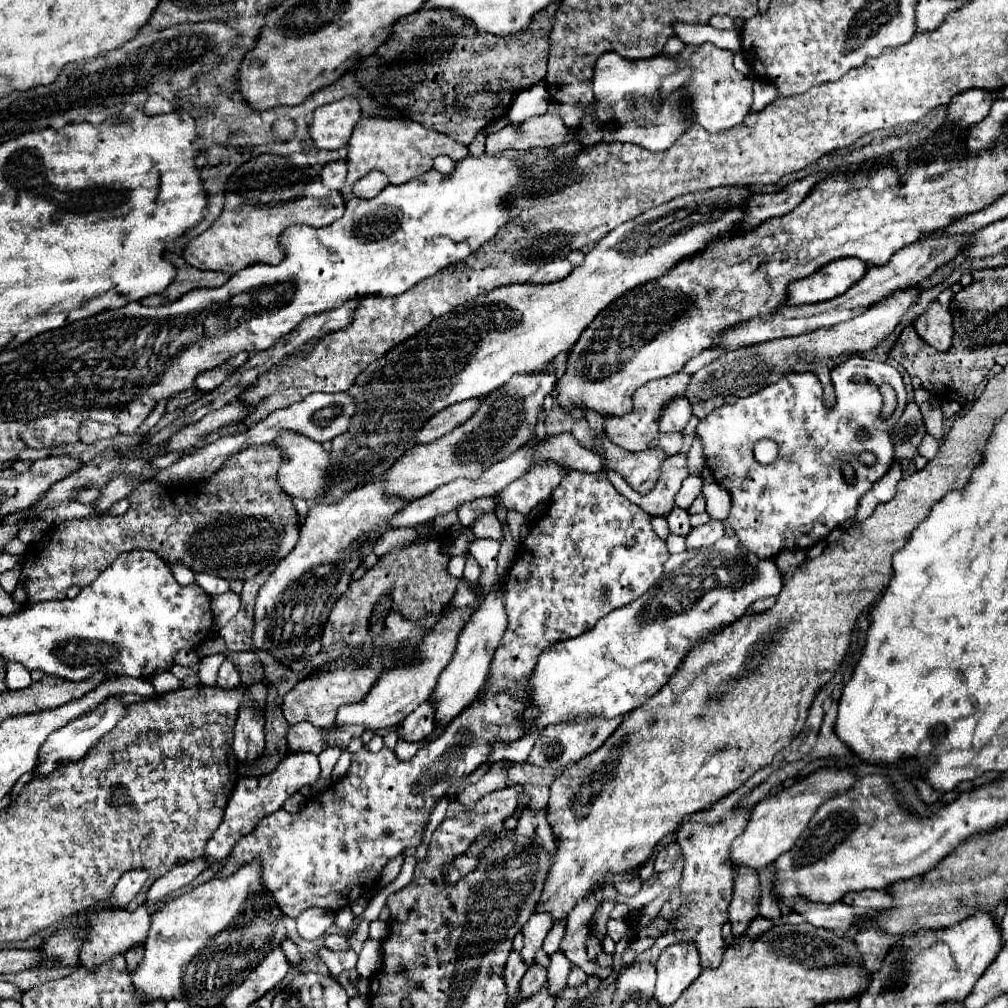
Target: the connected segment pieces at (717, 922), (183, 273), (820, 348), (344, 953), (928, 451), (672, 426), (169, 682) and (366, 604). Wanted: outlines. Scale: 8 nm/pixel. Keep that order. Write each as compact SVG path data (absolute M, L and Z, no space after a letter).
M733 810L733 814L727 820L719 822L715 826L707 826L707 824L699 824L699 822L683 822L675 832L675 840L683 850L685 868L683 868L683 880L679 886L681 888L681 906L675 912L673 930L679 932L679 934L675 934L677 942L693 942L695 944L703 970L717 968L721 964L721 958L725 952L725 940L723 938L687 938L687 936L697 934L705 928L723 926L723 922L727 920L727 908L731 902L733 876L735 876L735 870L731 870L731 866L727 866L727 854L729 854L733 840L745 830L747 818L749 818L749 810Z
M169 252L165 254L165 258L175 264L177 268L177 278L173 284L169 284L169 288L161 294L161 296L149 296L149 298L143 298L141 302L143 304L149 304L149 306L163 306L163 304L171 304L175 302L177 298L181 298L183 294L187 294L189 290L195 290L195 288L217 288L217 286L223 286L229 276L227 274L221 274L221 272L213 272L213 270L199 270L199 268L193 268L189 266L181 254L175 254L175 252Z
M917 286L895 290L893 294L889 294L881 302L875 302L875 306L869 306L869 310L865 310L861 316L849 322L839 322L837 326L831 326L825 330L813 330L813 332L805 332L805 334L789 336L781 340L777 338L763 344L753 344L741 350L727 352L723 358L713 360L709 366L705 366L703 370L691 376L687 394L695 394L699 398L709 398L709 394L749 396L777 382L781 374L791 374L791 372L813 372L821 378L821 384L825 386L825 390L829 390L831 386L829 370L833 370L833 366L839 366L845 358L851 358L853 354L863 354L875 348L881 340L885 340L897 328L905 312L913 304L917 304L917 300L919 300Z
M322 948L317 956L327 965L331 975L339 975L344 970L354 969L358 955L352 950L331 951Z
M927 434L927 436L923 438L921 446L919 446L919 454L921 454L921 456L925 456L927 460L933 460L937 452L939 452L939 442L937 442L933 436L929 436L929 434Z
M675 398L667 404L659 418L659 430L661 432L683 432L691 418L691 404L685 398Z
M157 672L151 676L151 684L157 688L157 694L181 688L181 680L177 680L171 672Z
M421 538L405 548L397 548L381 556L379 562L363 578L353 580L349 590L337 600L325 624L321 644L345 642L353 646L353 652L357 654L367 638L371 608L383 594L391 594L393 610L401 612L415 624L419 624L421 618L425 618L427 614L439 614L445 608L445 604L453 598L453 592L459 582L459 578L447 574L447 562L449 556L441 552L441 542L437 538Z

